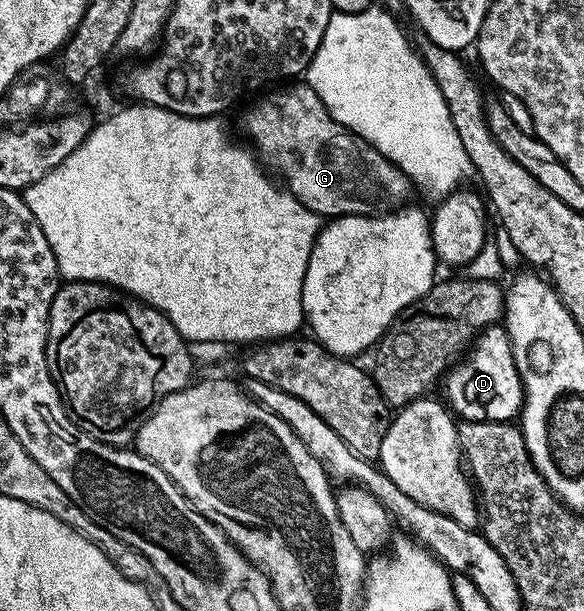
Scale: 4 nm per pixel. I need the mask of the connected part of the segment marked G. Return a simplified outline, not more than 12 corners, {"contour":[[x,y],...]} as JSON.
{"contour":[[308,82],[254,98],[248,142],[322,217],[387,215],[410,179]]}

